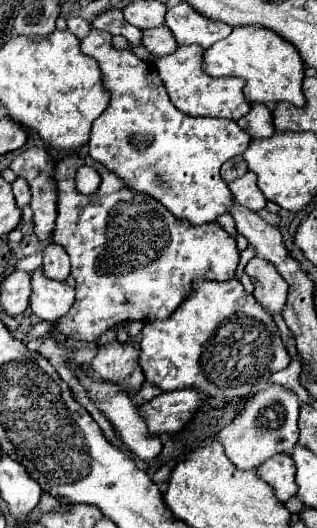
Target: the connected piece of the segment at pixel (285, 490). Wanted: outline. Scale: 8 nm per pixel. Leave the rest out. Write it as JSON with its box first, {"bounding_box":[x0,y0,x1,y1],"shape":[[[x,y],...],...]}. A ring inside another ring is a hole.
{"bounding_box":[258,454,298,502],"shape":[[[288,454],[272,456],[270,460],[266,460],[266,464],[262,464],[262,468],[258,468],[258,476],[264,478],[274,488],[276,496],[282,502],[288,502],[298,492],[294,474],[296,474],[296,466]]]}

